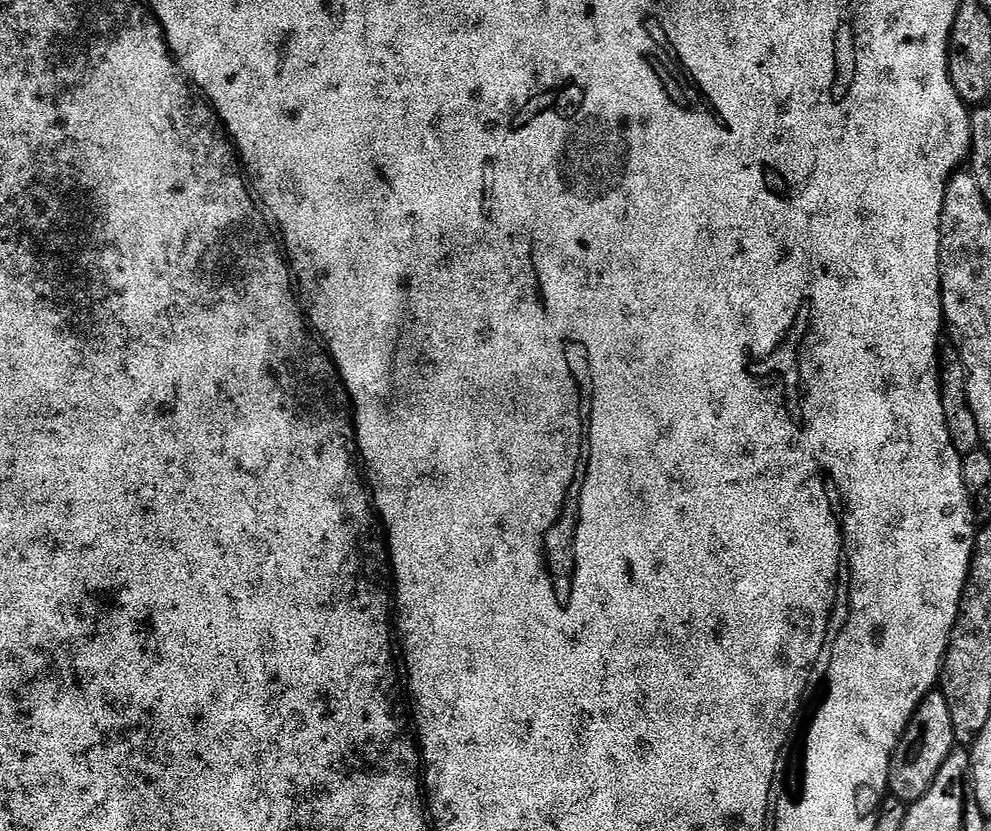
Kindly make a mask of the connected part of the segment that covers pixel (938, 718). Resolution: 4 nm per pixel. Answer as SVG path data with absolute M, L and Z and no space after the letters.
M939 690L928 692L926 698L922 698L922 702L914 710L898 746L892 751L888 792L897 796L903 804L911 806L915 800L922 798L922 794L926 794L926 790L930 790L938 770L942 770L942 762L950 758L956 747L954 721L950 718L950 702L946 702L944 693Z

